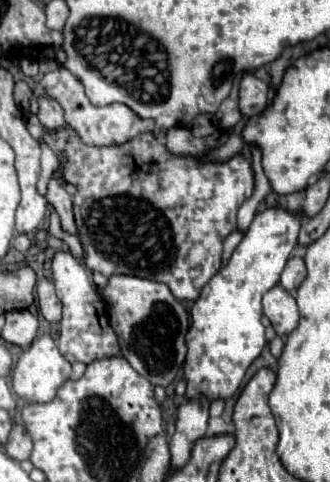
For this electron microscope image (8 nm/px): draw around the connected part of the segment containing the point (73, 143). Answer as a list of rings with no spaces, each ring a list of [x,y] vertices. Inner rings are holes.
[[[63,128],[45,132],[45,142],[65,166],[63,180],[79,188],[73,206],[85,266],[107,278],[113,274],[127,274],[163,282],[179,300],[195,300],[209,278],[221,268],[223,240],[235,232],[237,210],[253,194],[251,164],[241,154],[223,164],[203,162],[193,156],[171,156],[165,144],[153,134],[139,134],[121,146],[97,148],[83,144],[75,130]]]

